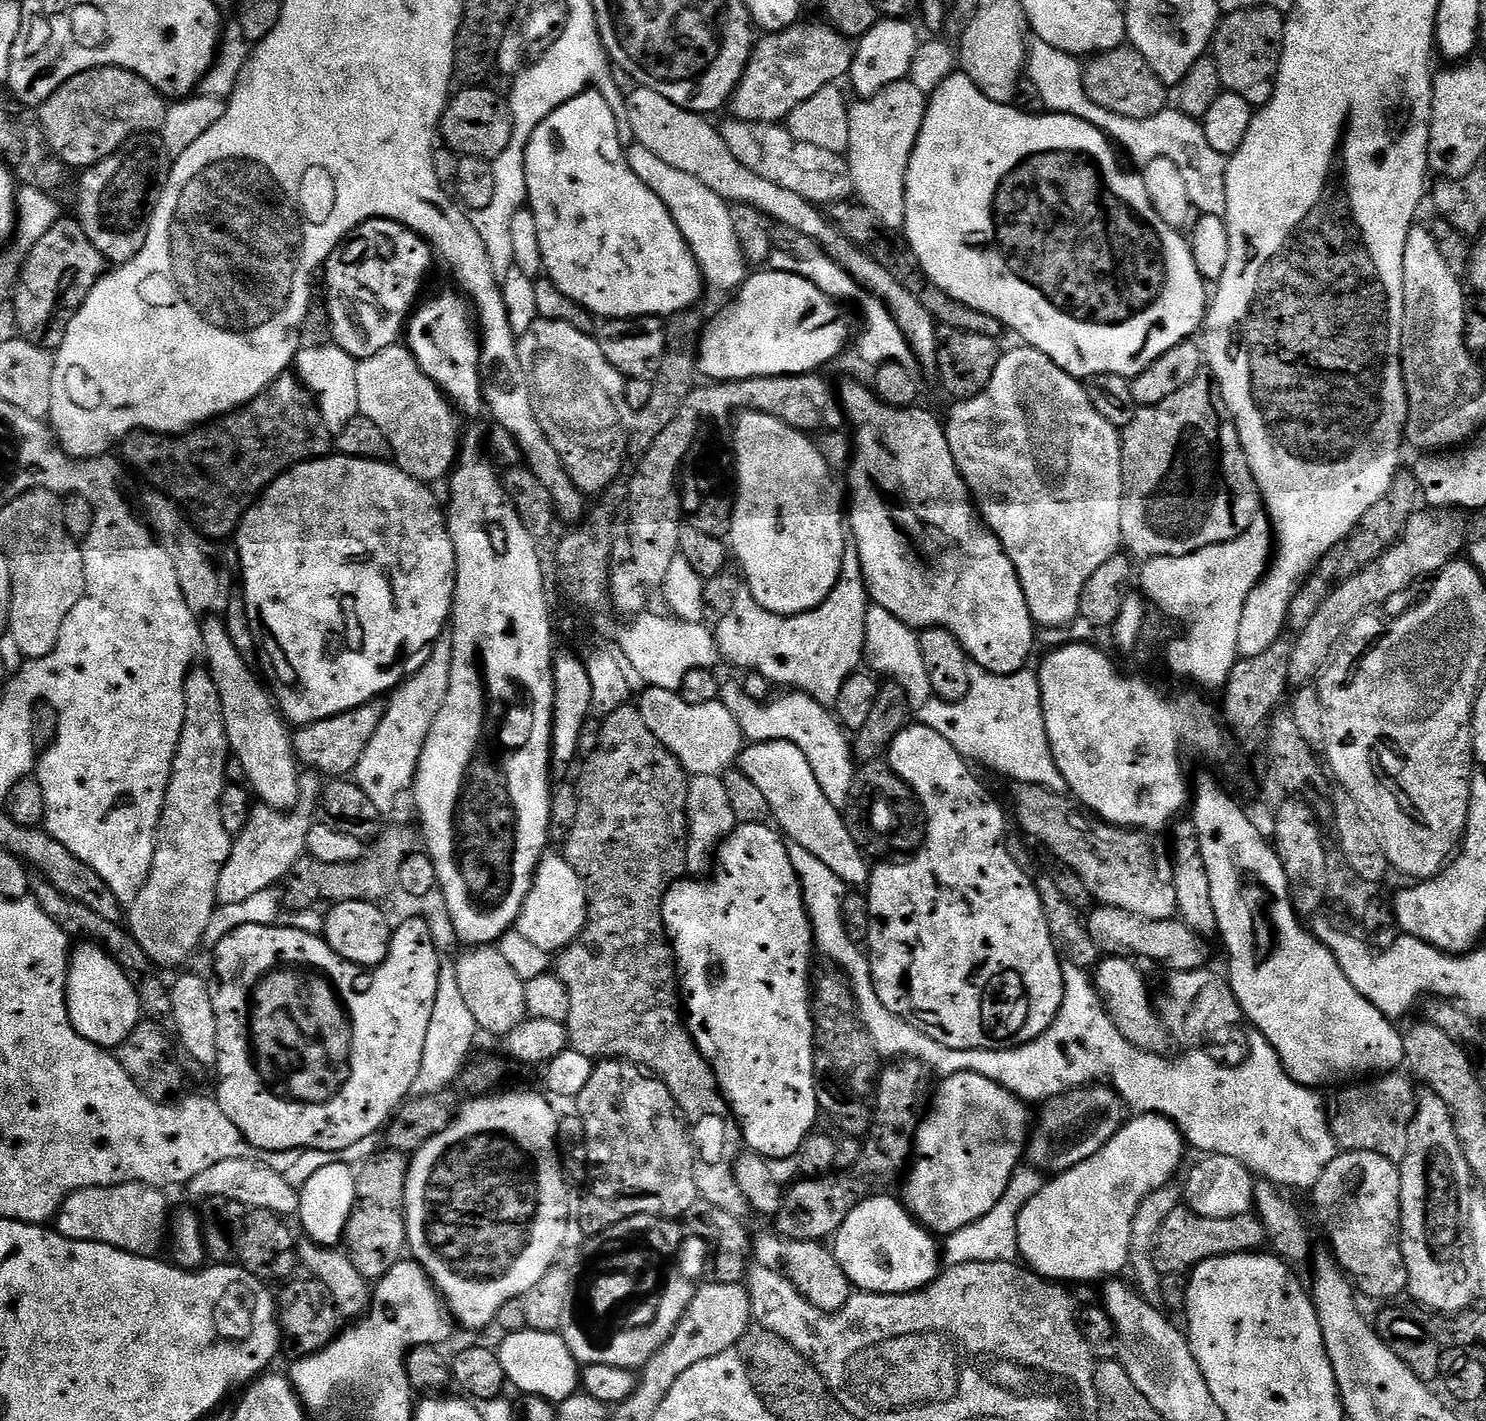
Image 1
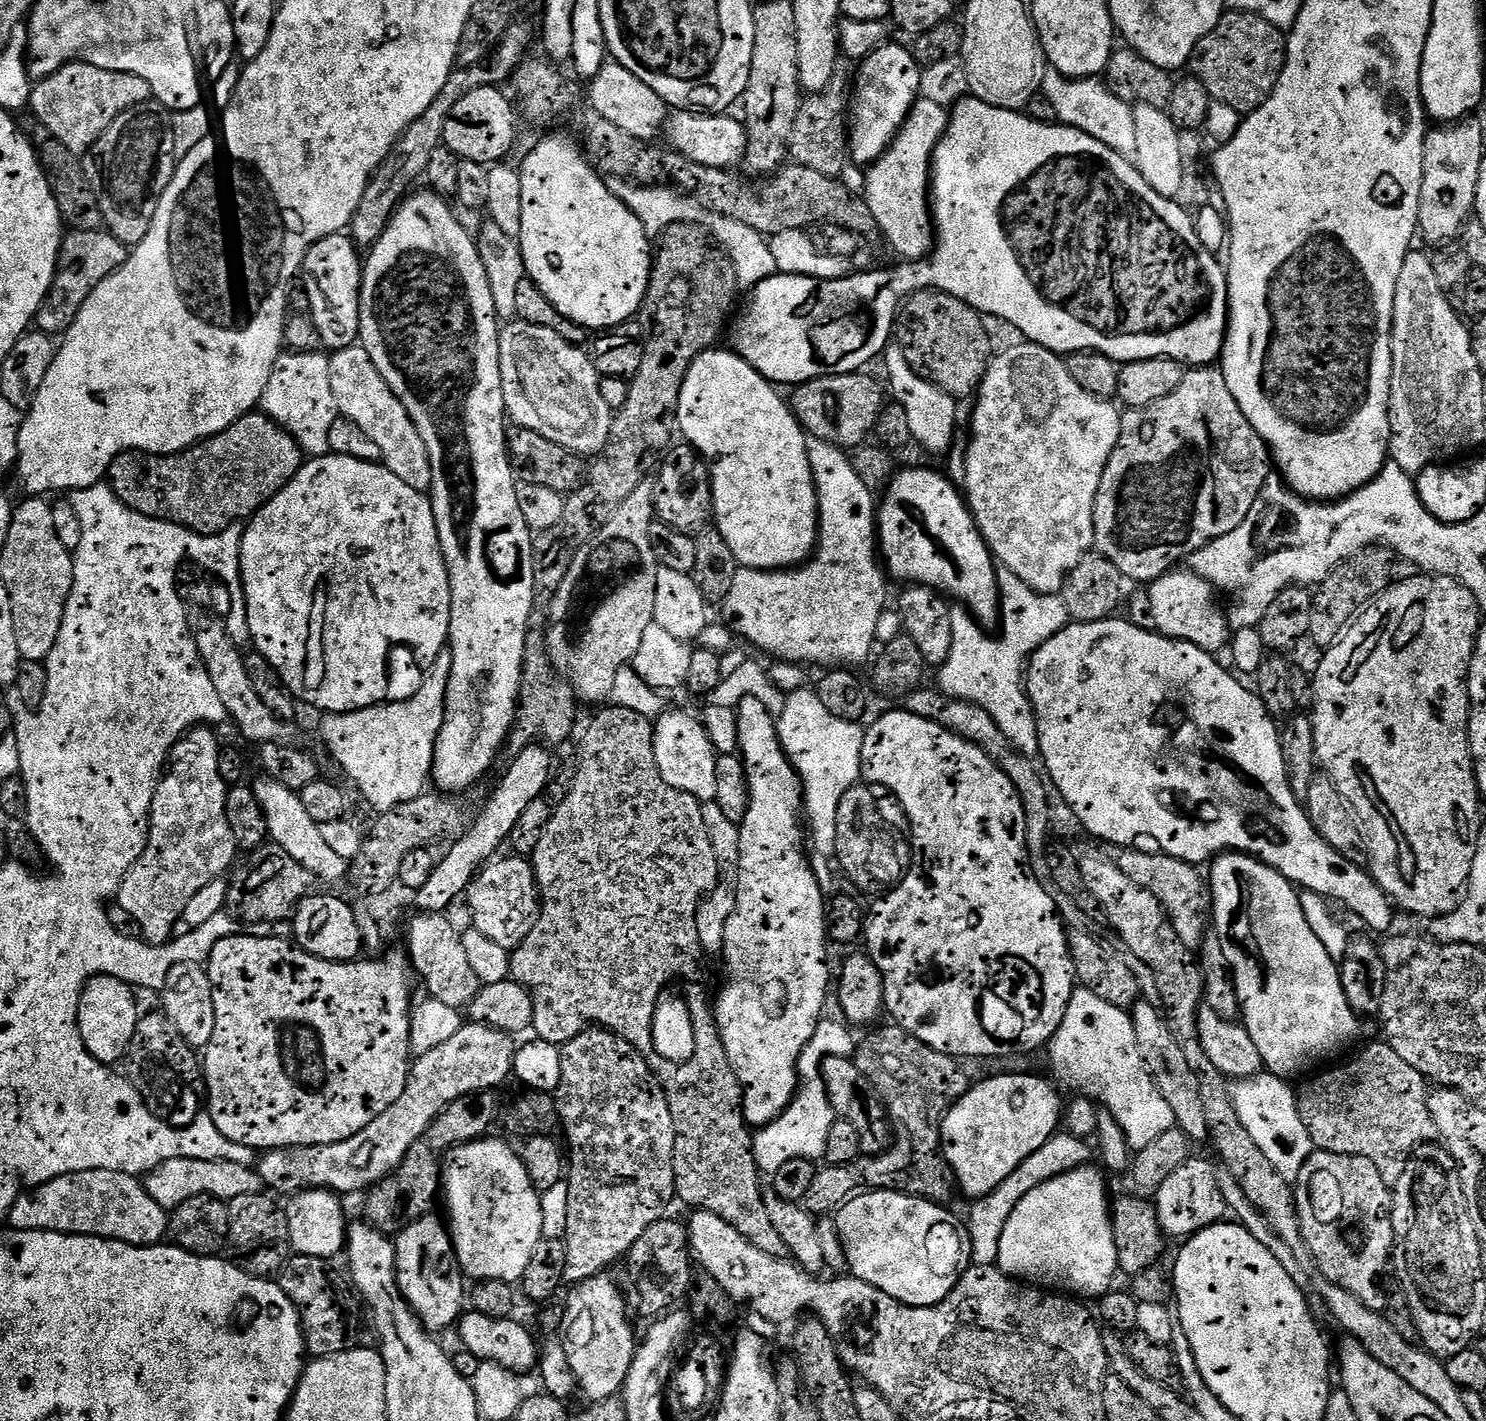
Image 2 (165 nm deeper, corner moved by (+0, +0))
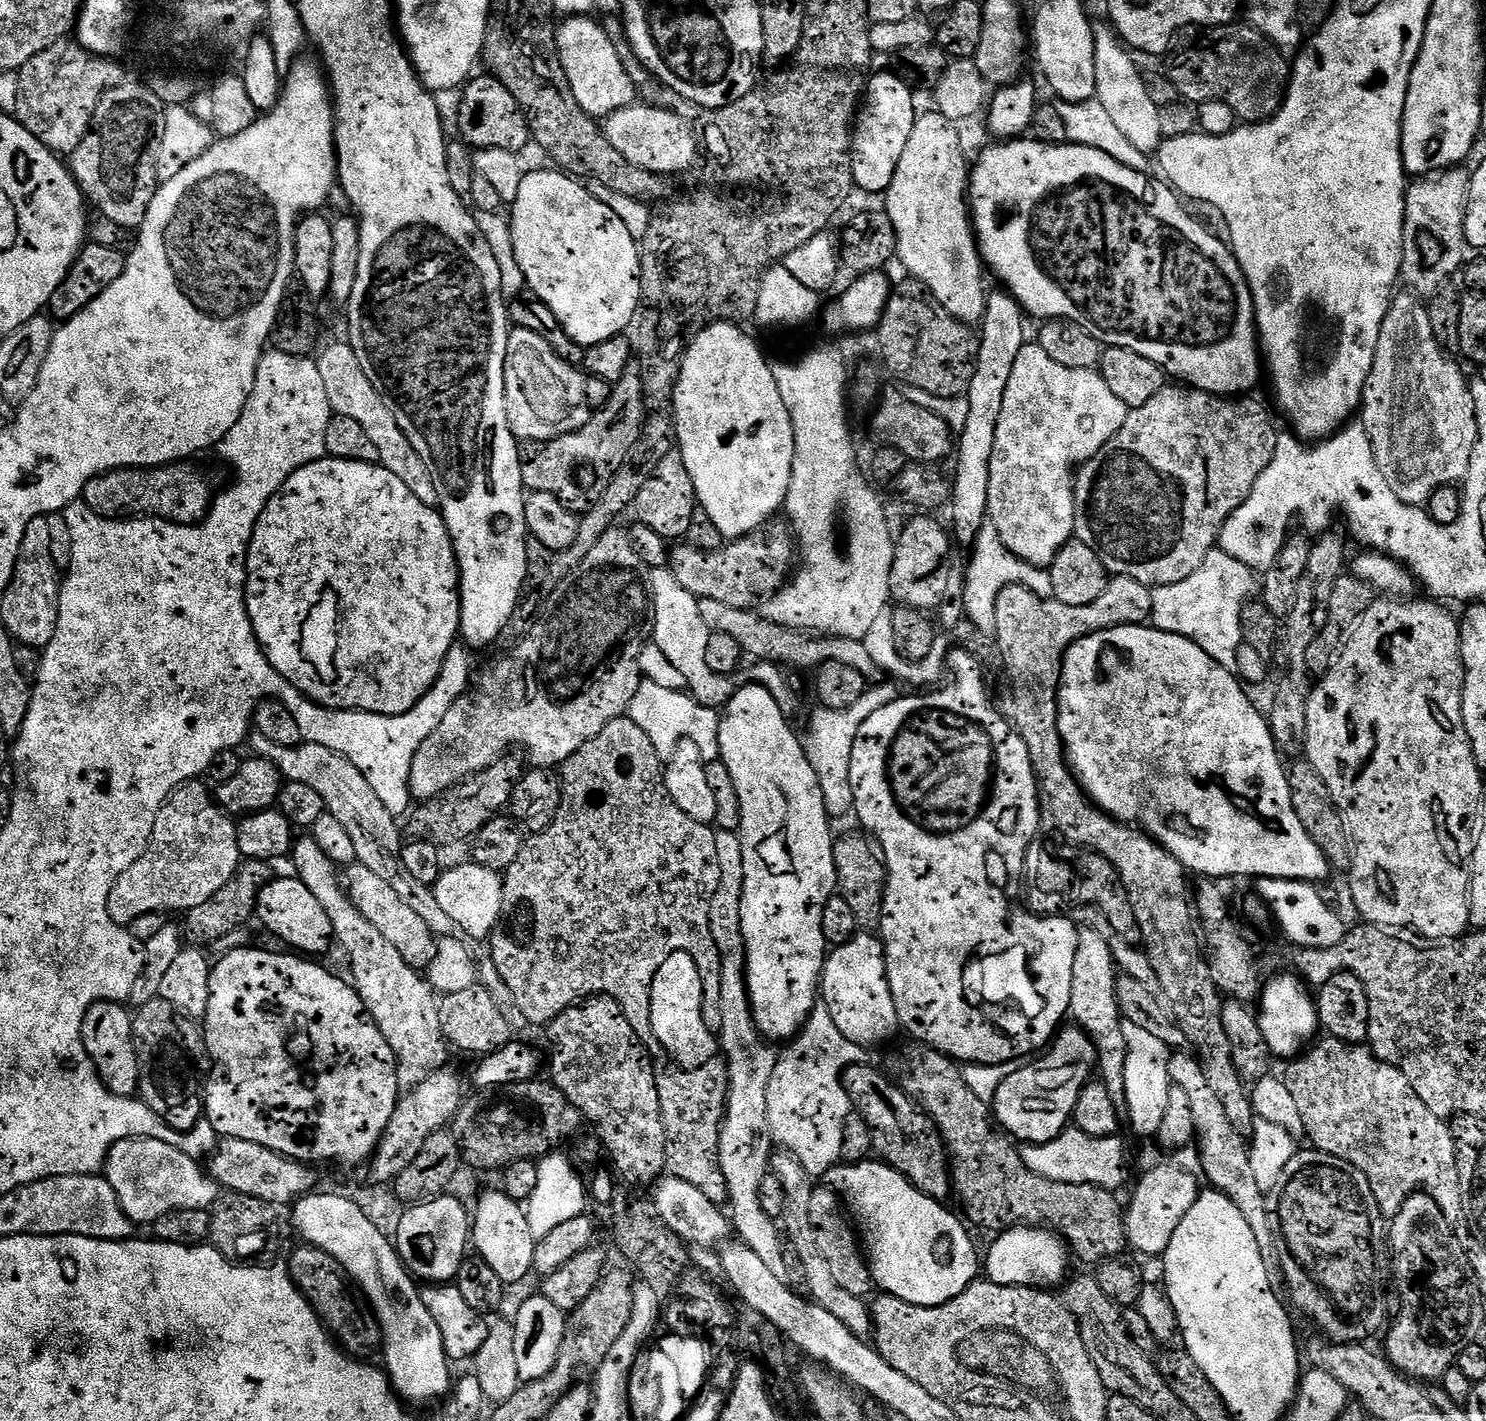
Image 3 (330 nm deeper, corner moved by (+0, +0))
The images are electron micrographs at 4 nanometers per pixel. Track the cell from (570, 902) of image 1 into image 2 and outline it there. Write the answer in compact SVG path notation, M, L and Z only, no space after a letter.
M508 854L505 860L499 860L489 863L477 875L472 885L468 887L466 901L468 900L468 908L472 911L471 927L486 934L486 938L490 938L492 942L498 942L498 946L514 950L524 941L526 934L530 934L530 930L536 924L537 916L540 915L540 889L536 886L536 875L532 865L525 857Z

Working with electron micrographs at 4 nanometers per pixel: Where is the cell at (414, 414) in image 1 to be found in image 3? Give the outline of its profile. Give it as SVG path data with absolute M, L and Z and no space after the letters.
M347 342L332 344L329 348L321 347L315 357L318 366L318 374L322 374L322 382L326 385L326 398L330 402L333 413L338 416L349 416L354 418L366 430L366 434L374 441L374 446L378 446L379 465L390 474L395 474L414 494L414 498L426 502L426 506L437 507L436 499L438 490L434 490L434 478L430 470L426 470L426 462L422 462L422 454L410 446L410 438L398 426L398 421L394 414L390 414L390 406L374 390L370 378L366 378L366 370L362 370L362 362L358 362L358 354L354 354L352 345Z

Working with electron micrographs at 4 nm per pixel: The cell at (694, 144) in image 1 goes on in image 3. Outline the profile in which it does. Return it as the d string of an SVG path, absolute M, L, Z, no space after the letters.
M591 15L574 16L565 19L556 30L558 58L562 62L562 70L566 70L566 78L570 82L570 90L574 90L574 98L582 110L593 118L606 118L619 108L629 108L638 100L638 85L626 74L626 66L622 66L622 58L618 58L618 50L614 50L614 42L608 36L603 23L592 21Z

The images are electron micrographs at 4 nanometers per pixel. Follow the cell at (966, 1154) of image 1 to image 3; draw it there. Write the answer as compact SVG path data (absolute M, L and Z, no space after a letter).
M1075 1026L1069 1028L1069 1032L1061 1031L1052 1040L1046 1052L1048 1057L1045 1058L1041 1068L1020 1068L1017 1072L1016 1069L1009 1071L1002 1086L998 1086L994 1094L994 1115L997 1125L1007 1135L1024 1144L1045 1144L1069 1127L1072 1111L1078 1102L1078 1094L1084 1089L1085 1084L1089 1083L1091 1076L1088 1075L1091 1072L1093 1075L1097 1067L1096 1047L1092 1045L1090 1038Z

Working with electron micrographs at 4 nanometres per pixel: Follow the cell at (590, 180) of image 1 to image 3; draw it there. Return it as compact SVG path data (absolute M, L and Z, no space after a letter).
M551 170L552 172L525 171L522 178L522 186L518 186L518 198L510 205L510 223L512 226L512 237L514 238L514 258L518 258L518 266L522 266L524 283L530 289L532 295L537 296L550 310L554 310L554 318L578 342L585 350L593 348L598 342L606 342L606 338L627 333L631 329L640 306L640 246L638 241L630 238L630 230L626 230L622 218L610 210L610 206L602 206L594 194L590 194L587 187L579 179L573 178L563 171Z

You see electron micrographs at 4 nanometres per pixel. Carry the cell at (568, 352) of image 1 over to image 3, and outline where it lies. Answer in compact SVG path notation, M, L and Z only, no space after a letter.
M513 327L506 342L504 389L508 403L510 430L520 442L553 440L586 426L590 409L586 402L585 377L575 364L562 362L558 354L538 334Z

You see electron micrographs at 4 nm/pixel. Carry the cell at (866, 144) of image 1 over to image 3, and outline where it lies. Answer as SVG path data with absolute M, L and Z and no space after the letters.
M929 110L917 115L914 130L910 130L910 139L906 141L906 150L902 150L902 158L898 158L894 182L890 182L886 193L886 211L890 222L894 222L896 254L899 263L904 263L907 275L923 284L928 293L954 318L969 326L976 326L983 321L988 301L988 292L984 288L986 265L980 255L980 245L976 242L970 215L970 160L964 157L964 144L956 128L959 127L941 112Z

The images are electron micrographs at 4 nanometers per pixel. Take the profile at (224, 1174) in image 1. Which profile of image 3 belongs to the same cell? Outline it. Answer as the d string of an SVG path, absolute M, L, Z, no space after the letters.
M138 1136L134 1140L123 1140L118 1142L108 1151L108 1158L104 1161L104 1167L102 1169L103 1175L107 1176L110 1186L114 1186L114 1194L118 1194L118 1202L122 1204L122 1210L126 1210L126 1214L132 1219L133 1225L140 1226L140 1224L148 1224L148 1226L155 1225L156 1220L160 1216L164 1216L167 1212L173 1212L174 1210L208 1210L211 1209L212 1203L220 1197L221 1187L216 1183L215 1179L200 1165L201 1161L194 1156L187 1156L182 1150L178 1150L174 1146L170 1146L166 1142L161 1140L155 1140L154 1138L146 1138L145 1136Z

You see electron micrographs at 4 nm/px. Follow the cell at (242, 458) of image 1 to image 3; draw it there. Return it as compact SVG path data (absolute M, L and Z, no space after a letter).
M177 462L163 464L161 468L115 468L112 472L103 472L100 476L90 478L84 487L82 497L86 506L94 510L94 514L104 516L108 520L123 520L125 518L155 518L170 520L179 526L182 524L198 524L208 514L214 499L212 484L195 468L192 462Z

